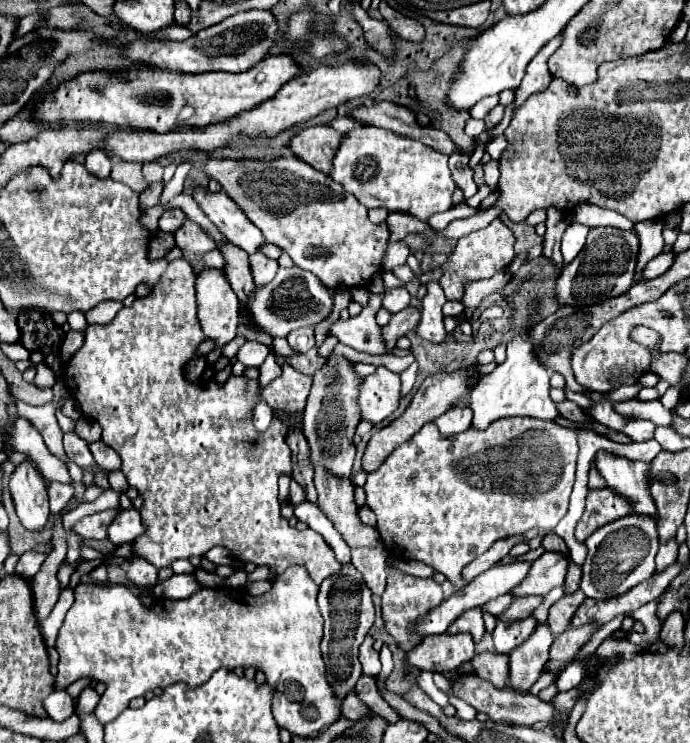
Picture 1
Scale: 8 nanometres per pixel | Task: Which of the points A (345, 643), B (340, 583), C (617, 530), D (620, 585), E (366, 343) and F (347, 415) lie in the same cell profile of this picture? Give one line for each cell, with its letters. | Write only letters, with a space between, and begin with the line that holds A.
A B
C D
E
F

